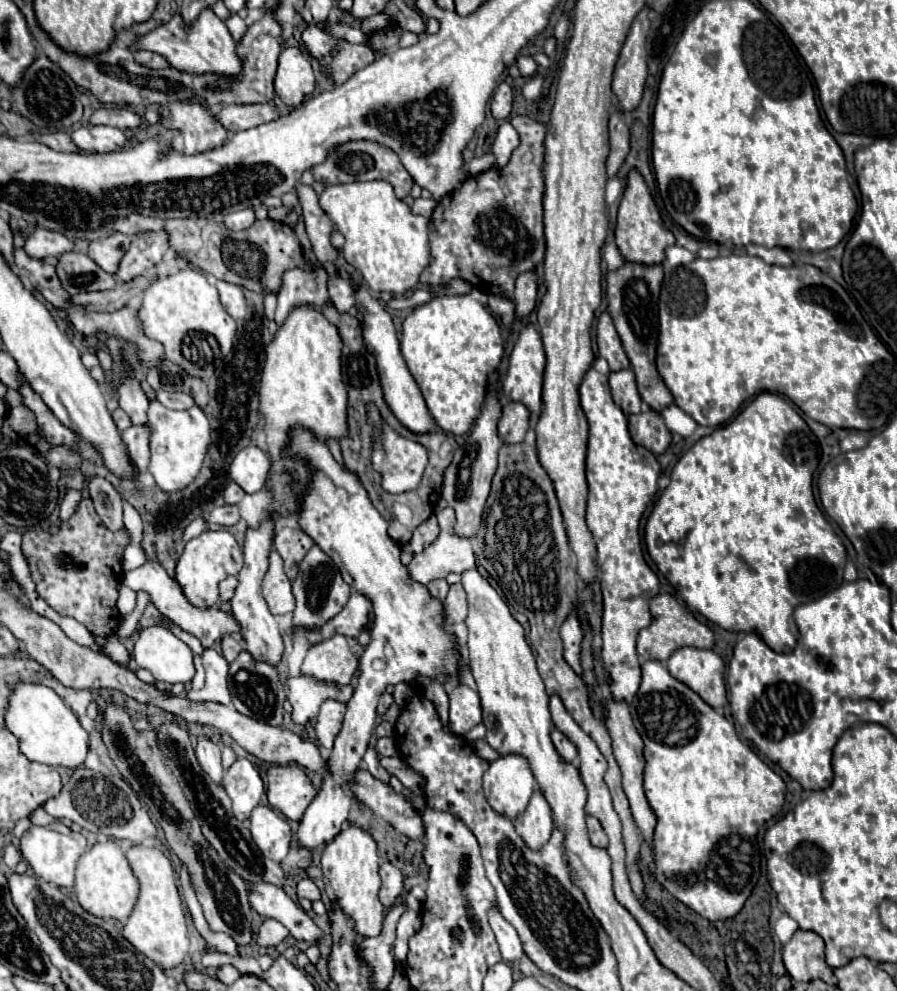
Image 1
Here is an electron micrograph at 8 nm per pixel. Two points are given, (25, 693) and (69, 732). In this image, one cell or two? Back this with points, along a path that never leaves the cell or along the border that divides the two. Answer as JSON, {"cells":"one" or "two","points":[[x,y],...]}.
{"cells":"one","points":[[42,717]]}

